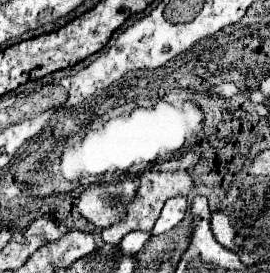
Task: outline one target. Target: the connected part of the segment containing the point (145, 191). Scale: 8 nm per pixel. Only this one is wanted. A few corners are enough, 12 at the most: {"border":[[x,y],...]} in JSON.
{"border":[[145,171],[123,219],[101,231],[119,245],[131,231],[151,231],[165,201],[187,195],[187,171]]}

